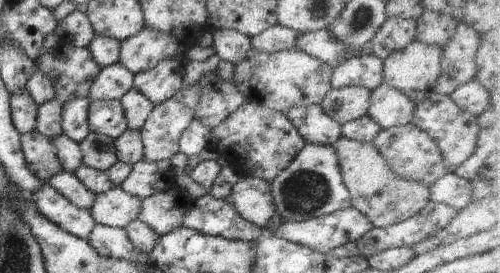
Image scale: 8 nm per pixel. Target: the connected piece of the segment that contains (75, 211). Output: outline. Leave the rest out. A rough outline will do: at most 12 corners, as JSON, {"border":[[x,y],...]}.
{"border":[[48,183],[30,199],[38,213],[77,238],[89,240],[97,224]]}

